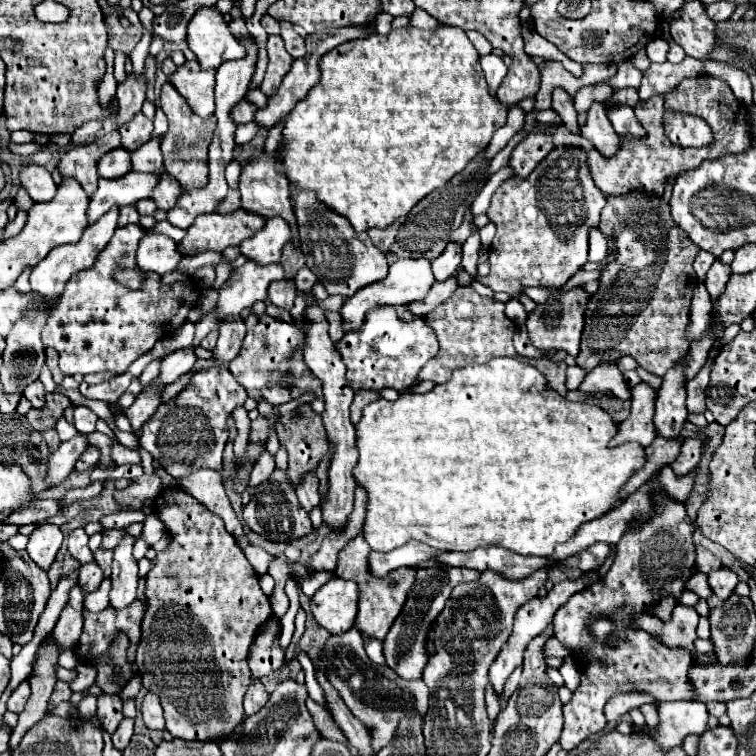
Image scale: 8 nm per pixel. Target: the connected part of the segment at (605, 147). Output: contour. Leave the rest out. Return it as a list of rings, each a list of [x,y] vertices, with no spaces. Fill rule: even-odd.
[[[592,103],[588,117],[586,117],[586,125],[580,131],[588,141],[594,143],[598,151],[602,151],[604,157],[610,157],[618,151],[620,141],[606,117],[606,109],[602,103]]]

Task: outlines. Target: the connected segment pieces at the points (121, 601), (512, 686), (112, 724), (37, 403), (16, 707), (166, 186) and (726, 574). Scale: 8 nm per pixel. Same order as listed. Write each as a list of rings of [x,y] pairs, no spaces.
[[[134,535],[122,537],[118,547],[114,549],[114,563],[112,563],[112,591],[110,591],[110,605],[122,609],[136,599],[138,587],[138,561],[132,555],[134,549]]]
[[[522,666],[516,668],[514,673],[512,673],[511,677],[509,677],[508,680],[506,681],[504,691],[502,691],[502,693],[498,695],[498,699],[500,699],[500,701],[502,701],[502,699],[506,701],[506,699],[508,699],[508,697],[510,697],[510,695],[512,695],[514,691],[516,691],[521,681],[521,675],[522,675]]]
[[[106,695],[98,697],[98,719],[108,733],[114,733],[118,723],[122,721],[122,699],[120,695]]]
[[[40,380],[34,381],[24,389],[24,397],[32,403],[32,407],[42,407],[44,395],[46,395],[46,391],[44,391],[44,386]]]
[[[24,681],[24,683],[20,683],[20,685],[16,687],[16,691],[10,695],[10,699],[8,699],[8,711],[22,713],[28,697],[30,697],[30,683]]]
[[[168,173],[162,175],[162,181],[158,183],[158,189],[152,193],[152,199],[156,201],[158,209],[172,209],[182,195],[182,187],[178,187],[178,181],[174,181]]]
[[[718,569],[708,575],[708,585],[716,597],[728,599],[738,585],[738,575],[732,573],[730,569]]]

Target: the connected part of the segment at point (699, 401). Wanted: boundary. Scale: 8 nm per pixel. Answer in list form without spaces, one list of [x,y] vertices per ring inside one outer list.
[[[708,355],[706,357],[706,363],[702,365],[702,369],[698,371],[698,375],[686,383],[686,391],[688,391],[688,399],[686,399],[686,405],[688,405],[688,411],[694,411],[694,413],[702,413],[706,409],[706,397],[704,397],[704,389],[708,385],[708,379],[710,379],[710,371],[714,367],[714,361],[716,357]]]

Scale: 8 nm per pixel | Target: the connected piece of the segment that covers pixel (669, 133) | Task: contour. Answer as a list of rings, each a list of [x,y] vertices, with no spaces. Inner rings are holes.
[[[666,111],[664,113],[664,129],[666,137],[680,147],[706,147],[714,141],[712,127],[694,113],[678,113]]]

